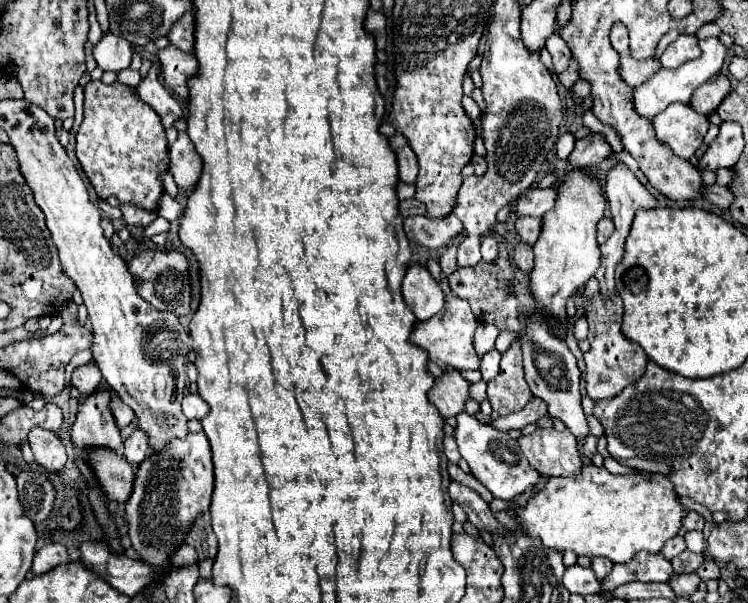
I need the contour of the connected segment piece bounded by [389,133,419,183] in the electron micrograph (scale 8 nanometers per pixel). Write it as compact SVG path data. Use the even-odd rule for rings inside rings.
M395 133L389 137L389 145L397 155L397 165L399 165L399 179L405 183L413 183L417 179L417 157L413 149L409 147L407 139L401 133Z

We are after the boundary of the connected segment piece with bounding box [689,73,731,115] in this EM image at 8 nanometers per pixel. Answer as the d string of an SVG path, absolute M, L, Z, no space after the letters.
M719 73L711 77L711 81L705 81L699 89L695 89L689 105L701 115L709 115L719 107L719 103L727 97L729 91L731 91L729 79Z

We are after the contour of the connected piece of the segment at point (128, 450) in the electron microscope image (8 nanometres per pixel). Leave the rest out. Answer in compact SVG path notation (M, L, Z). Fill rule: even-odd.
M133 431L131 437L125 441L125 449L123 449L125 459L131 465L139 465L143 459L147 459L149 455L149 445L147 445L147 435L141 435L141 431Z

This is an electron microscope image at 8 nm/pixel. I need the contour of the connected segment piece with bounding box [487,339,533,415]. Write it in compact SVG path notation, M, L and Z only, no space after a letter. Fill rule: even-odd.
M519 339L513 341L507 353L501 359L501 373L487 383L487 399L499 415L509 415L525 407L533 399L529 385L523 377L523 357Z

